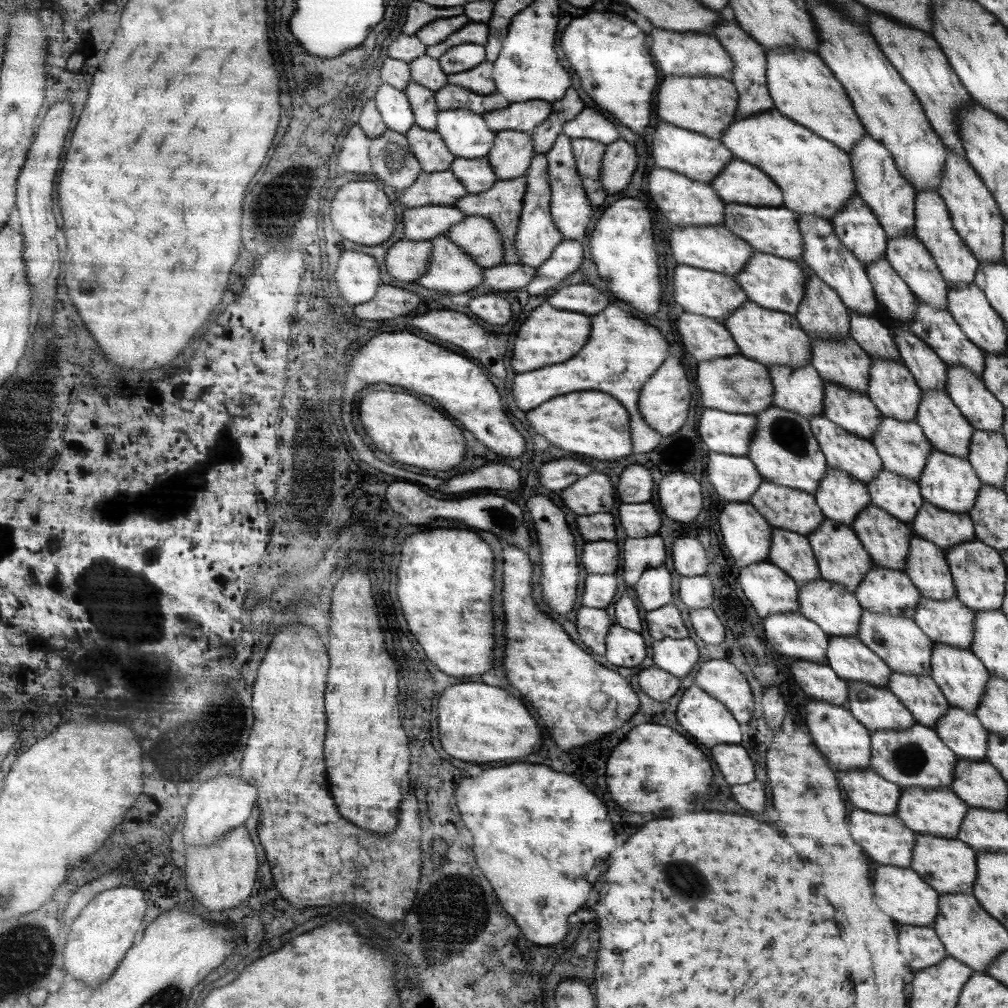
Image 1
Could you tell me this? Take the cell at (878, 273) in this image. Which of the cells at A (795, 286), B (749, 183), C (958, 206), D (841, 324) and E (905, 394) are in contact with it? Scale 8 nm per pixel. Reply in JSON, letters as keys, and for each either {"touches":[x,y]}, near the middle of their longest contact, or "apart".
{"A":"apart","B":"apart","C":"apart","D":"apart","E":"apart"}

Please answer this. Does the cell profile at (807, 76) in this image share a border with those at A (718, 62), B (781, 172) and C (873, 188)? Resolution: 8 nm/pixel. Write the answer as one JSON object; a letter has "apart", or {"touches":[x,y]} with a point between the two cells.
{"A":"apart","B":{"touches":[810,129]},"C":{"touches":[857,142]}}

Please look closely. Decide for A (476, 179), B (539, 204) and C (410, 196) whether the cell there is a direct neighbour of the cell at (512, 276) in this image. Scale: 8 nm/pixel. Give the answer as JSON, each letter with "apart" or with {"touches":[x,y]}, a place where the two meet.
{"A":"apart","B":{"touches":[527,265]},"C":"apart"}

